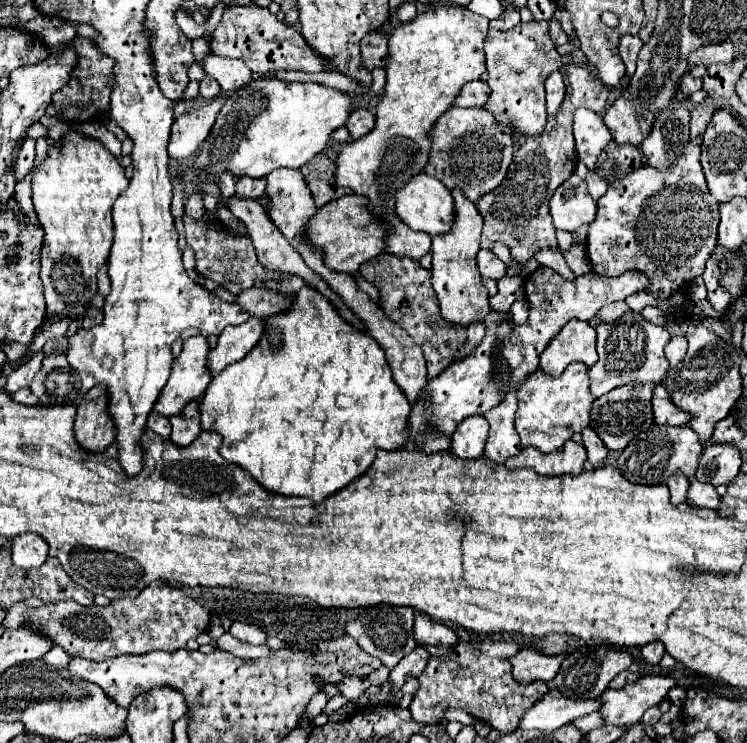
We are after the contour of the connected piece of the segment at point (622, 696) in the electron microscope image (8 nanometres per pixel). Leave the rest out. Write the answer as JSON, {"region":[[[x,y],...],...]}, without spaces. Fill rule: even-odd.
{"region":[[[642,676],[636,682],[626,684],[620,690],[606,690],[602,698],[602,716],[606,724],[624,726],[636,724],[642,720],[642,714],[660,704],[668,690],[676,686],[676,680],[670,676]]]}

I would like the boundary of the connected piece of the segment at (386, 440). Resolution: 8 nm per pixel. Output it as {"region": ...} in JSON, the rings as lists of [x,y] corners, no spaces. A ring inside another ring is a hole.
{"region":[[[302,286],[302,290],[294,296],[294,304],[288,312],[282,312],[280,316],[272,316],[266,320],[266,330],[258,342],[258,346],[244,360],[230,364],[228,368],[224,368],[220,374],[216,374],[212,378],[204,398],[200,400],[200,426],[202,426],[202,430],[220,434],[222,436],[222,444],[218,450],[220,456],[224,456],[224,460],[250,472],[252,478],[256,478],[256,482],[260,482],[260,486],[264,486],[268,492],[280,494],[280,496],[304,496],[314,502],[320,502],[324,498],[336,494],[344,486],[348,486],[352,480],[358,480],[372,466],[378,448],[380,450],[400,450],[410,442],[408,440],[410,410],[412,410],[412,406],[406,400],[406,396],[402,394],[402,390],[396,386],[396,382],[392,380],[390,366],[386,362],[384,350],[378,346],[378,342],[372,336],[368,336],[366,332],[360,332],[360,330],[352,328],[350,324],[346,324],[342,320],[342,316],[336,312],[336,308],[332,308],[332,304],[328,304],[328,300],[324,300],[324,296],[320,296],[320,292],[316,292],[310,286]],[[328,454],[334,454],[332,462],[328,462]]]}

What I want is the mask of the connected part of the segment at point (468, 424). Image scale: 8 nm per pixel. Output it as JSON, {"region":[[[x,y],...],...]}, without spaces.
{"region":[[[470,416],[460,422],[456,432],[452,434],[452,454],[462,460],[474,460],[484,454],[488,438],[488,422],[484,416]]]}

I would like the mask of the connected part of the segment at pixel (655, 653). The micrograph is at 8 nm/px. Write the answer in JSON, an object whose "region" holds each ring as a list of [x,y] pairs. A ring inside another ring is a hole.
{"region":[[[652,642],[652,644],[646,644],[640,648],[640,654],[648,664],[658,664],[662,660],[664,652],[666,652],[664,644],[660,644],[660,642]]]}

